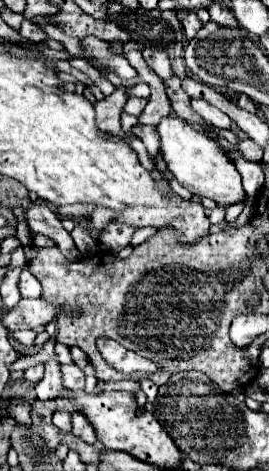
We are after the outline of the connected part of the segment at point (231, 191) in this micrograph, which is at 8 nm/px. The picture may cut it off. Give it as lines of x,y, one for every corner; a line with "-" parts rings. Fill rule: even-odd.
174,117
162,119
160,125
156,125
156,131
160,135
160,151
164,155
166,167
172,171
176,181
184,185
192,195
208,197
224,207
246,199
240,173
236,171
234,163
228,159
228,155
220,149
220,145
214,139
196,131
186,121

